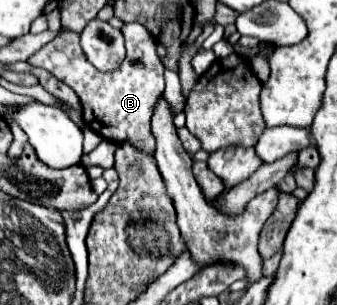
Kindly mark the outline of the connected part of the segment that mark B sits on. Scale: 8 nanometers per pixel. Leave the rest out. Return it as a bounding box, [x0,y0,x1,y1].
[27,22,165,156]

